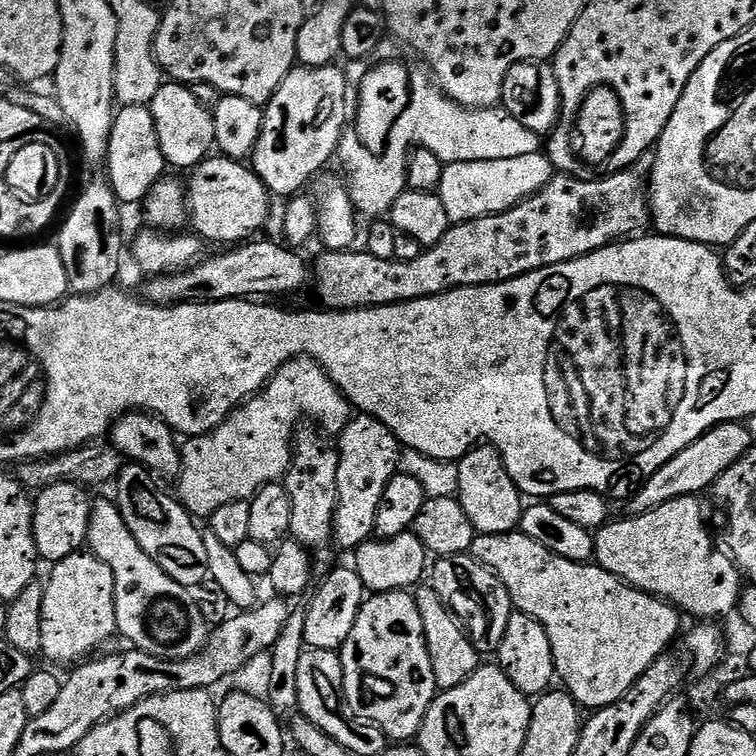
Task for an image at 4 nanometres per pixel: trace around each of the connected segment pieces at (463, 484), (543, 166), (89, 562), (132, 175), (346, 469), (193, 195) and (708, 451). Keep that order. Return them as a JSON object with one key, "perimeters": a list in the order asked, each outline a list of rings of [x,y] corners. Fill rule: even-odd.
{"perimeters":[[[[477,446],[459,460],[457,468],[456,496],[462,510],[466,510],[466,516],[470,518],[476,533],[485,536],[517,531],[526,504],[519,486],[512,481],[506,470],[500,451],[491,446]]],[[[543,151],[522,154],[519,158],[498,158],[478,162],[445,164],[438,194],[452,224],[464,224],[483,216],[505,212],[530,199],[552,180],[554,169],[550,158]]],[[[81,550],[73,556],[62,558],[57,564],[51,565],[48,580],[44,584],[42,598],[42,646],[40,652],[48,660],[56,664],[75,665],[85,658],[91,657],[95,648],[100,648],[111,636],[117,635],[116,611],[114,602],[114,574],[106,562],[93,556],[91,551]]],[[[123,106],[112,121],[112,133],[108,139],[107,183],[112,186],[121,205],[139,205],[148,196],[148,191],[165,175],[166,161],[158,142],[158,130],[154,126],[151,107]]],[[[363,414],[353,415],[338,436],[340,465],[338,466],[338,494],[341,506],[336,509],[337,529],[352,528],[355,543],[364,544],[373,539],[378,510],[384,504],[388,484],[398,475],[402,445],[400,440],[378,418]],[[352,504],[352,512],[347,508]]],[[[212,154],[191,169],[190,176],[192,176],[192,181],[187,181],[186,184],[190,224],[195,235],[199,236],[201,241],[208,243],[209,240],[212,244],[224,244],[220,246],[236,246],[241,242],[251,241],[257,235],[255,232],[267,222],[268,200],[270,201],[268,187],[261,182],[260,177],[252,171],[247,163],[229,160],[223,154]]],[[[741,421],[720,424],[716,428],[710,429],[706,434],[702,434],[702,438],[698,438],[698,442],[686,446],[686,450],[682,450],[674,458],[670,458],[670,462],[666,462],[666,466],[662,466],[662,470],[658,470],[654,475],[645,479],[631,499],[627,501],[627,515],[629,517],[640,516],[644,512],[649,512],[651,508],[662,506],[674,498],[699,497],[700,492],[706,491],[707,488],[709,491],[715,485],[717,478],[726,470],[730,470],[730,466],[734,466],[734,462],[740,461],[745,453],[753,447],[753,444],[753,436],[749,434],[747,425]]]]}

